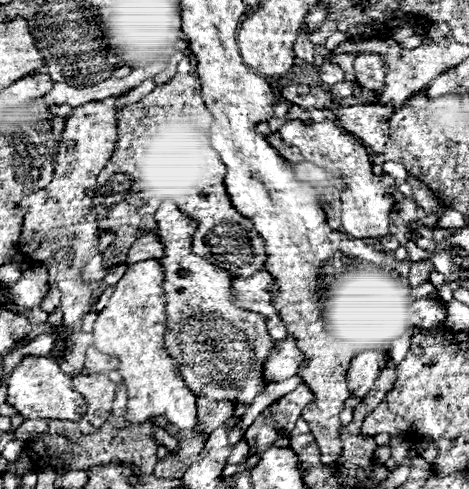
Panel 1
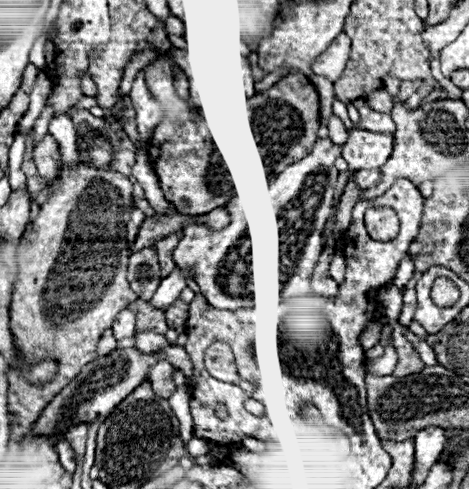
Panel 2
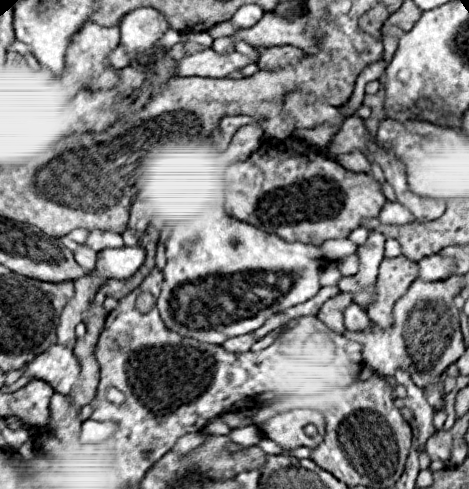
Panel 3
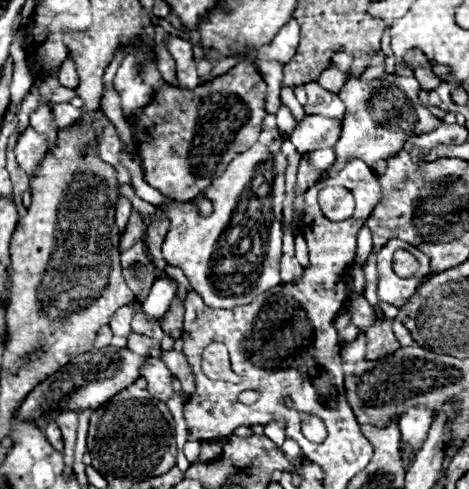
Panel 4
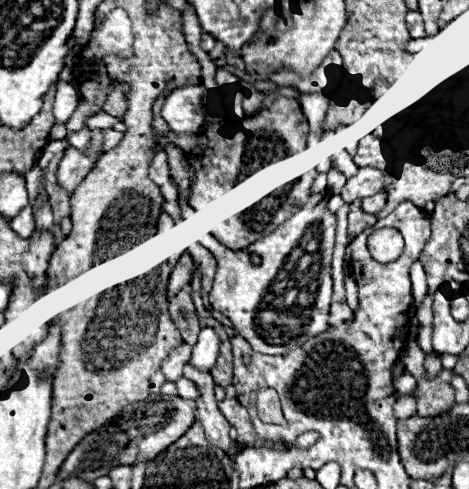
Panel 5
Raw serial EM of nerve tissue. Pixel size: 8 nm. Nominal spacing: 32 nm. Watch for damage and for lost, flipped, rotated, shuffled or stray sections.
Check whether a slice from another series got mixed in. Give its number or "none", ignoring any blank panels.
1

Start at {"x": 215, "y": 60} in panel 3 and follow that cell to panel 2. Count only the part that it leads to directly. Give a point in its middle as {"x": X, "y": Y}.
{"x": 47, "y": 155}

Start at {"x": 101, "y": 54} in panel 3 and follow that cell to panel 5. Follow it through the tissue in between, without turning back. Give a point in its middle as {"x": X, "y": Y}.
{"x": 24, "y": 263}

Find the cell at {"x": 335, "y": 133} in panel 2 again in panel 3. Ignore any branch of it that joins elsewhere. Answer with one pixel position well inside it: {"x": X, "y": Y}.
{"x": 347, "y": 267}

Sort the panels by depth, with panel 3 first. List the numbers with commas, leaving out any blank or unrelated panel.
3, 5, 4, 2

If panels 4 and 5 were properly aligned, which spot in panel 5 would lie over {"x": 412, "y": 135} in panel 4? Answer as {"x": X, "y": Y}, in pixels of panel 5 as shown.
{"x": 461, "y": 177}

